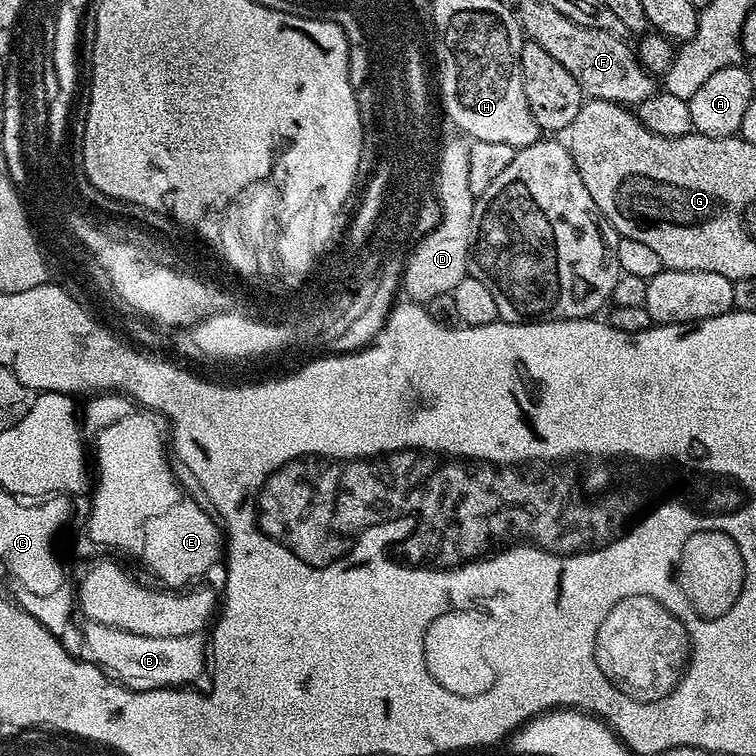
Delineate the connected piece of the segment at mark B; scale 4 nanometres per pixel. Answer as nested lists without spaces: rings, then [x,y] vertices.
[[[85,619],[82,624],[87,645],[93,654],[93,661],[113,681],[122,682],[129,692],[149,692],[155,688],[187,689],[191,686],[197,692],[205,694],[214,687],[214,672],[210,667],[209,657],[206,655],[206,640],[200,632],[184,634],[182,637],[146,637],[142,634],[131,633],[130,630],[116,629],[114,626],[103,625]]]

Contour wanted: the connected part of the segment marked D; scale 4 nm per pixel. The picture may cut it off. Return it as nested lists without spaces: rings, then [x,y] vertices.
[[[443,141],[439,149],[439,167],[435,174],[435,188],[441,206],[440,224],[421,238],[404,264],[402,292],[409,301],[425,306],[439,296],[447,297],[470,272],[470,257],[474,239],[477,197],[470,190],[469,141]]]

